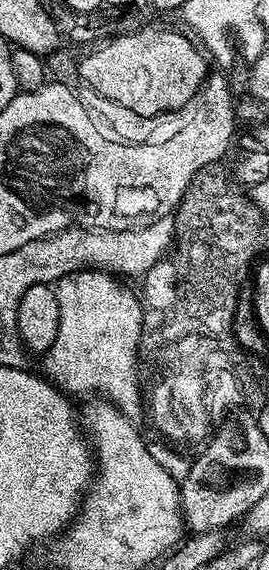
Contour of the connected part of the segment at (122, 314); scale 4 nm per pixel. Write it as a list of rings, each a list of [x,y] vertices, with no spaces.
[[[79,270],[68,273],[57,287],[57,301],[60,307],[60,325],[56,340],[48,355],[43,357],[43,373],[67,395],[96,390],[110,403],[117,405],[134,427],[140,428],[146,422],[146,408],[142,393],[140,375],[140,347],[142,335],[143,303],[139,295],[124,284],[117,275],[101,270]]]

